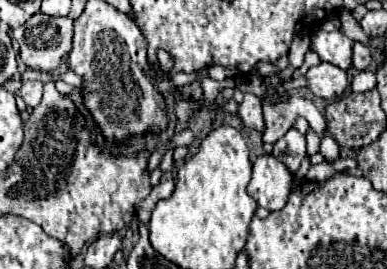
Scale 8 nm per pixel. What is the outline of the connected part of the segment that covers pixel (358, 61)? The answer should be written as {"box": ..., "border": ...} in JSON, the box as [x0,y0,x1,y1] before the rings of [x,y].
{"box":[353,43,371,71],"border":[[[355,43],[353,45],[353,69],[363,71],[363,69],[367,69],[369,63],[371,63],[369,49],[365,45],[361,45],[361,43]]]}

